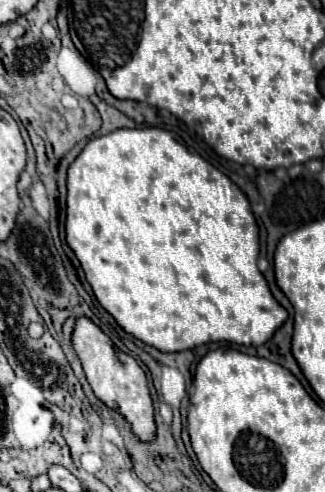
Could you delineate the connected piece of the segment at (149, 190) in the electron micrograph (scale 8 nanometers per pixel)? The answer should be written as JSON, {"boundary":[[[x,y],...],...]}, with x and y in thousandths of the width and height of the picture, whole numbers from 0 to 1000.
{"boundary":[[[372,260],[323,276],[298,276],[255,309],[237,317],[237,325],[212,337],[206,354],[206,496],[237,516],[262,565],[286,585],[292,606],[305,618],[360,650],[360,659],[409,679],[415,687],[440,691],[446,699],[495,711],[495,715],[557,715],[588,711],[618,699],[643,695],[717,695],[748,703],[803,703],[815,699],[846,671],[883,650],[883,630],[840,606],[815,561],[791,545],[797,524],[797,459],[778,439],[772,415],[760,398],[742,390],[729,374],[717,374],[680,346],[668,346],[655,333],[625,325],[597,305],[545,289],[532,272],[502,260]]]}

